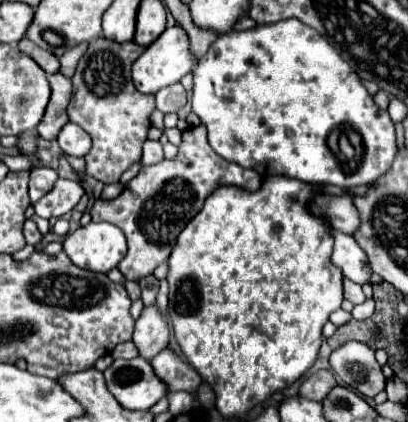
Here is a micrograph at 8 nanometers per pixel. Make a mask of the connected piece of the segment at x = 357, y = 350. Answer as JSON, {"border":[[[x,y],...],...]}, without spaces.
{"border":[[[346,343],[330,355],[330,367],[340,383],[364,397],[374,397],[386,389],[386,377],[370,347],[362,343]]]}

